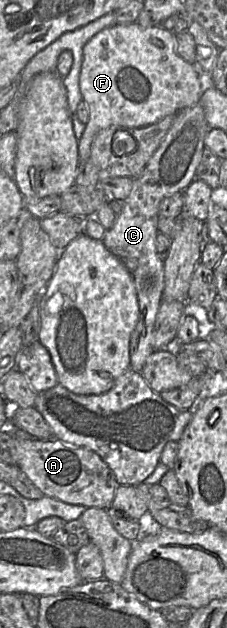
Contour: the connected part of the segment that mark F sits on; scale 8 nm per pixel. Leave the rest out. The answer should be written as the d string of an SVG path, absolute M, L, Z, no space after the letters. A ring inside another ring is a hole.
M136 21L104 28L84 45L79 86L89 110L89 120L78 141L79 162L91 157L93 140L101 130L111 125L135 128L153 124L199 103L203 94L200 75L194 65L176 52L174 33L161 25L143 27Z

